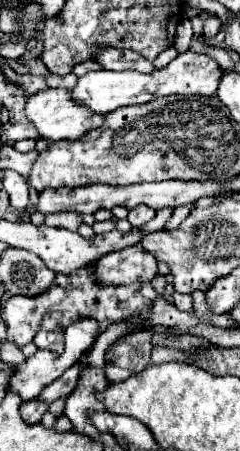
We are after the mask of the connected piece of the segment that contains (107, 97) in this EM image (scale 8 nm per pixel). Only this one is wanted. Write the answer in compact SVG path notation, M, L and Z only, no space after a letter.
M180 53L166 69L156 69L148 75L138 71L90 71L84 77L78 79L76 87L70 89L70 97L74 103L88 107L92 113L104 115L118 107L126 105L142 105L158 97L166 95L214 95L218 89L218 79L222 75L222 69L214 59L200 53Z

